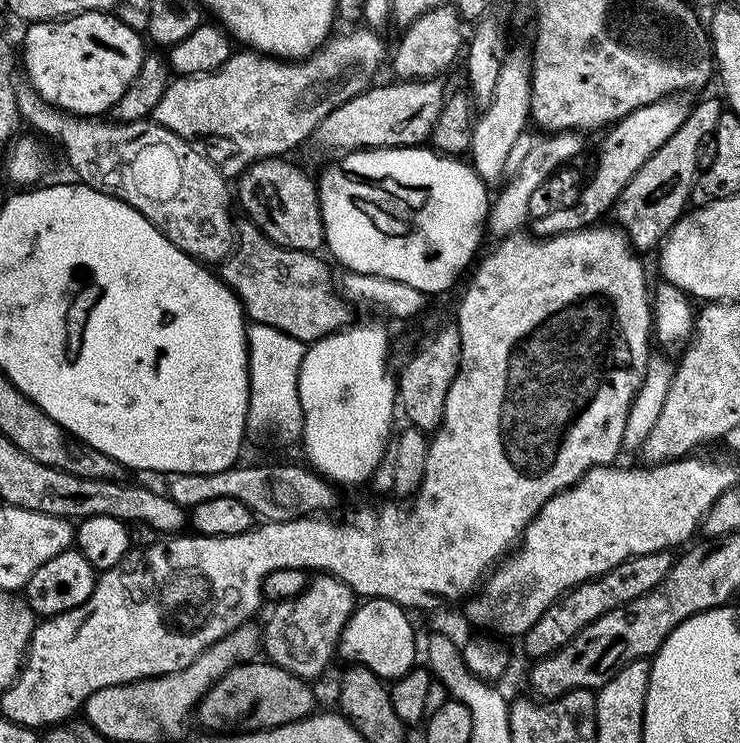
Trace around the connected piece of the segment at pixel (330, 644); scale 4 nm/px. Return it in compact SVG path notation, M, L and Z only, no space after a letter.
M327 574L317 575L309 579L305 589L295 599L289 598L279 601L272 612L272 617L268 620L264 632L262 628L262 648L268 651L267 659L280 668L293 672L305 682L312 682L315 676L320 676L328 668L328 663L332 660L332 652L337 649L340 635L344 632L344 627L354 611L354 593L348 585L337 580L335 576Z

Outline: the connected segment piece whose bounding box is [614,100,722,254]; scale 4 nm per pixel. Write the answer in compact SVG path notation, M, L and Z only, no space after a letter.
M704 100L701 104L692 104L686 122L682 122L682 126L671 136L666 142L662 142L662 146L658 146L658 150L654 150L654 154L642 164L642 170L638 170L638 174L634 174L634 178L630 178L630 182L626 182L626 186L622 190L622 194L616 200L614 209L615 223L619 225L625 236L628 237L633 249L637 253L645 254L657 247L667 236L668 231L672 229L685 215L686 209L690 204L692 195L692 183L697 178L698 167L696 163L700 160L700 143L707 141L711 137L712 131L718 126L718 118L722 111L716 100Z

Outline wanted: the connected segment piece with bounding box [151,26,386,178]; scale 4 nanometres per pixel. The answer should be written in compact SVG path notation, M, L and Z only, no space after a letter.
M356 26L348 30L345 36L335 36L325 40L311 56L306 56L303 60L282 60L255 50L236 50L217 72L169 79L166 94L162 94L158 106L154 106L151 119L166 130L195 144L219 167L225 177L239 177L255 160L283 157L303 140L305 143L311 137L312 131L335 108L373 87L377 79L376 71L386 64L382 38L384 36L367 26Z

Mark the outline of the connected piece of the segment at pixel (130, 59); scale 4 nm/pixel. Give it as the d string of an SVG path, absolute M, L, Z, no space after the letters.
M111 11L78 12L74 16L65 16L59 20L37 20L25 28L28 29L24 32L22 72L24 68L28 75L27 83L52 107L81 118L96 118L111 110L118 98L126 94L126 86L134 82L146 55L145 41L141 33L130 30L130 26L122 23Z

